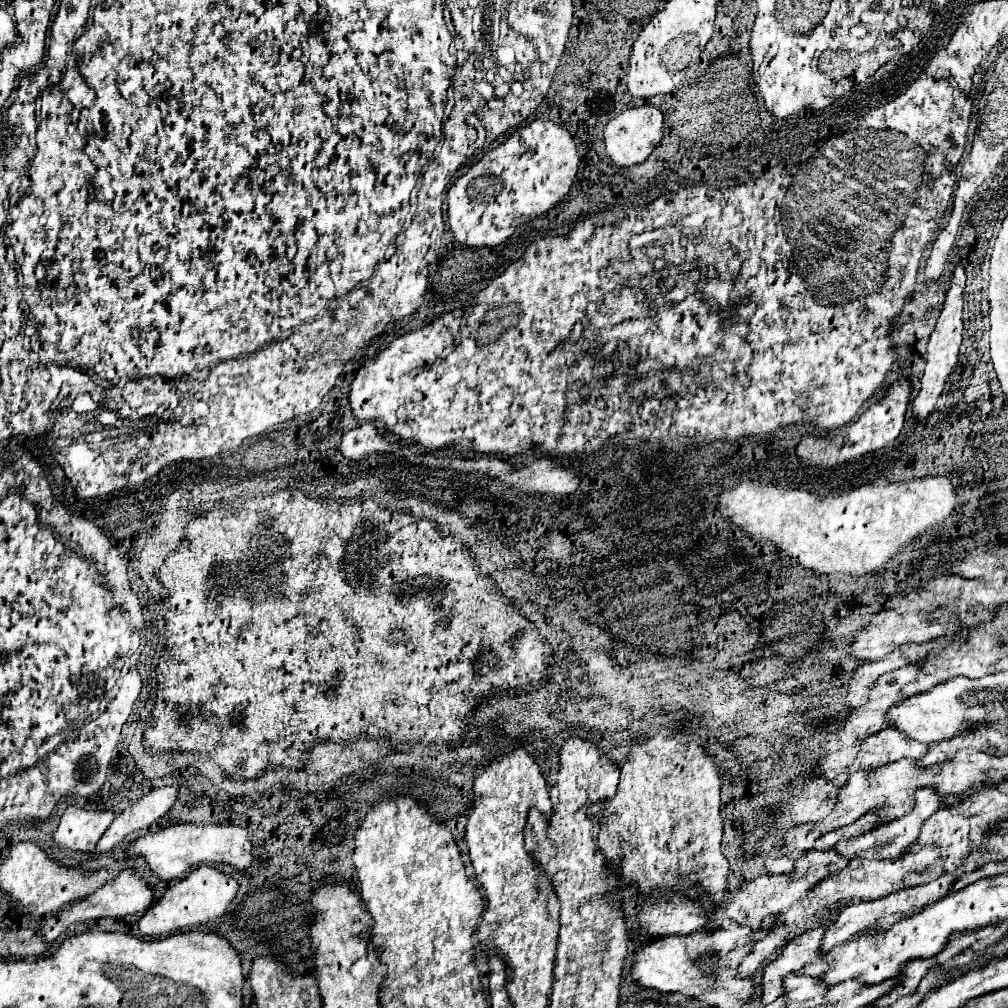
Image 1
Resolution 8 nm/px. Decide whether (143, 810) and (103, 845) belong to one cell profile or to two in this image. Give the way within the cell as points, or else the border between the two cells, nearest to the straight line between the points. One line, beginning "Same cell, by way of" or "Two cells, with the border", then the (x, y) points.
Same cell, by way of (119, 828)

